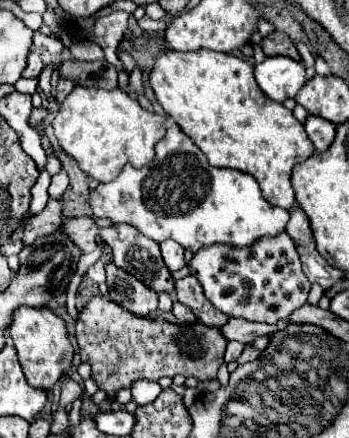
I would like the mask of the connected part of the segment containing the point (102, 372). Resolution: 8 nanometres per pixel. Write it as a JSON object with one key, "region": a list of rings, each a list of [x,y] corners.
{"region":[[[94,296],[80,310],[76,320],[76,340],[82,362],[92,366],[92,380],[106,392],[108,400],[116,400],[116,392],[130,388],[136,380],[158,380],[176,374],[194,376],[198,382],[214,380],[218,368],[224,364],[224,350],[228,340],[214,326],[194,322],[188,326],[170,324],[166,320],[138,318],[116,302]]]}

